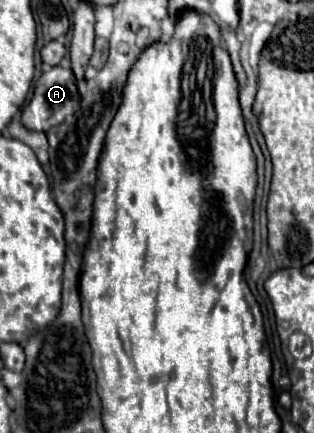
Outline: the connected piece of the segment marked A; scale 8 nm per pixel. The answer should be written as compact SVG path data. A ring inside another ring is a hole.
M53 66L51 70L47 70L39 76L35 90L33 90L33 96L21 112L21 124L27 130L47 132L51 126L61 124L67 116L73 116L79 108L81 108L81 94L77 90L77 80L75 80L73 70L63 68L63 66Z

